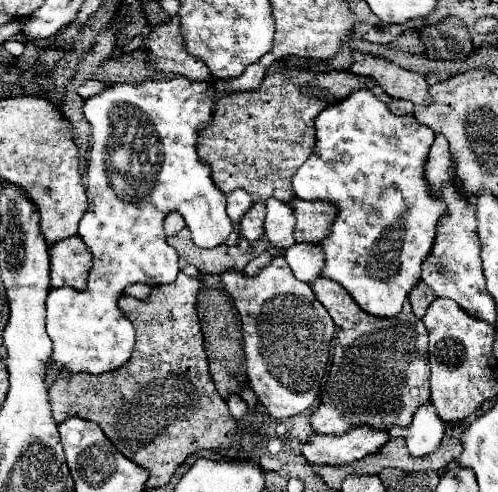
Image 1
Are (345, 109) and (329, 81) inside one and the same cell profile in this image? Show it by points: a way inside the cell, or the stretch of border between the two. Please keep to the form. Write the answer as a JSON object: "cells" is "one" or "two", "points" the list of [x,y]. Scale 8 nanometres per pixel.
{"cells":"two","points":[[314,130],[316,116],[328,106],[343,100],[343,97],[348,96],[355,89],[370,87],[370,90],[385,104]]}

